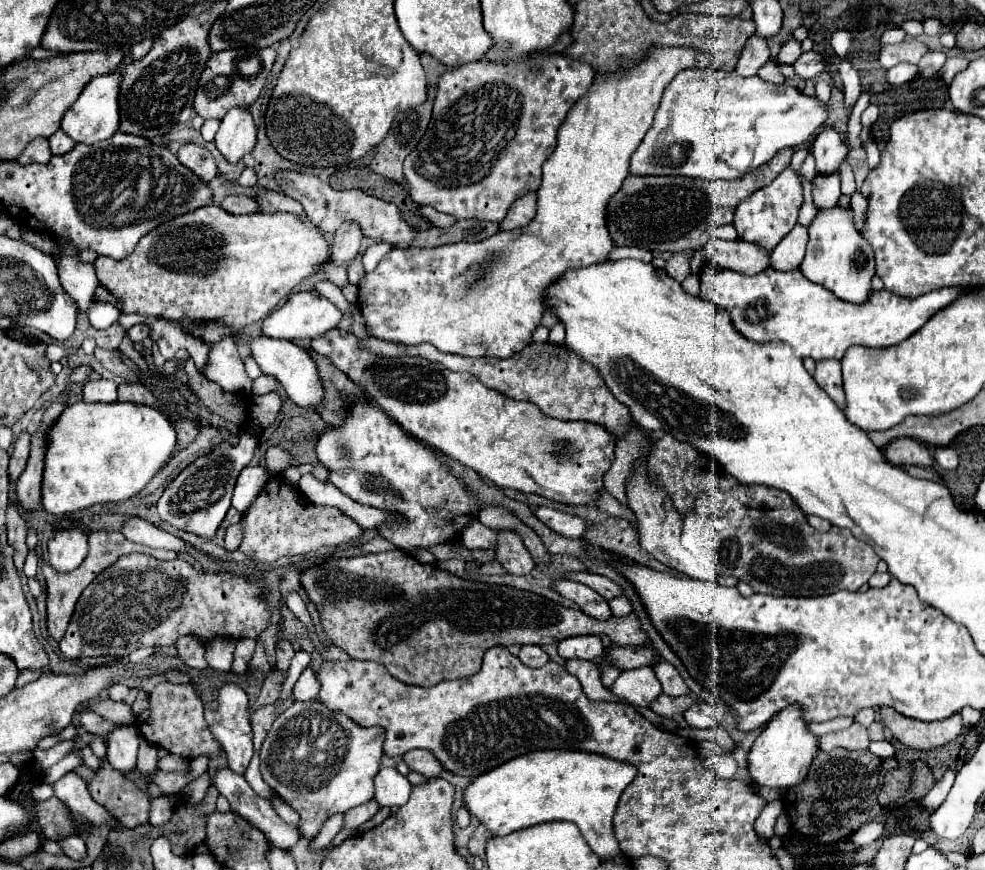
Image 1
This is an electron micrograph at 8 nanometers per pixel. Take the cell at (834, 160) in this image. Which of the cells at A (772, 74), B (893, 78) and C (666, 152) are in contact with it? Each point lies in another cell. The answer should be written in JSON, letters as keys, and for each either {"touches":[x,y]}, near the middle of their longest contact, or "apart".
{"A":"apart","B":"apart","C":{"touches":[816,133]}}

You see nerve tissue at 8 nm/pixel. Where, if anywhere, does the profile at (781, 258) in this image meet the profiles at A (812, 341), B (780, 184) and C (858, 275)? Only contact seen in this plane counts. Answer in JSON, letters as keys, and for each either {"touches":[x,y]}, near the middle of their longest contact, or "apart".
{"A":{"touches":[783,270]},"B":{"touches":[783,238]},"C":{"touches":[805,247]}}

